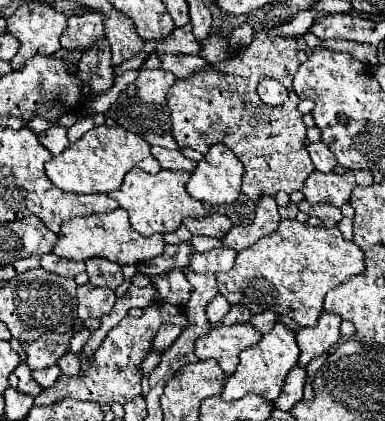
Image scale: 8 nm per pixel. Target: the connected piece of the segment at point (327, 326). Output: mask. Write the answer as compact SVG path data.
M324 311L318 317L316 327L300 327L296 333L296 341L300 347L300 365L306 367L314 357L326 353L340 339L340 323L342 319L330 311Z

